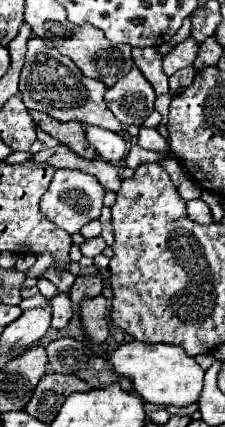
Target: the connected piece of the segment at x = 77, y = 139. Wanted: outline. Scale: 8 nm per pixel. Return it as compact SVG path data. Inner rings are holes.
M31 112L35 124L45 130L47 134L51 134L53 138L57 138L61 144L69 146L75 154L83 156L83 158L95 158L97 152L95 148L91 148L91 144L87 144L87 138L85 138L85 128L81 122L59 122L59 120L53 120L51 116L47 114L41 114L41 112Z

